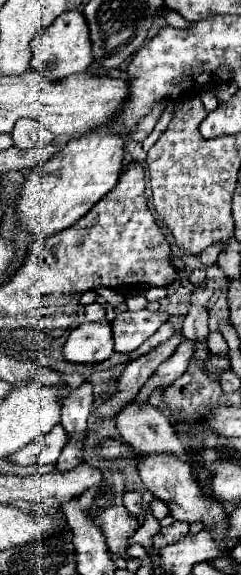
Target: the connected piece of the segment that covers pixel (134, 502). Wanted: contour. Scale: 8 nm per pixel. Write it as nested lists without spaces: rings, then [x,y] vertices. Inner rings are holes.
[[[125,491],[123,503],[125,503],[125,507],[127,507],[127,511],[131,515],[137,517],[141,513],[141,493],[137,493],[137,491]]]

